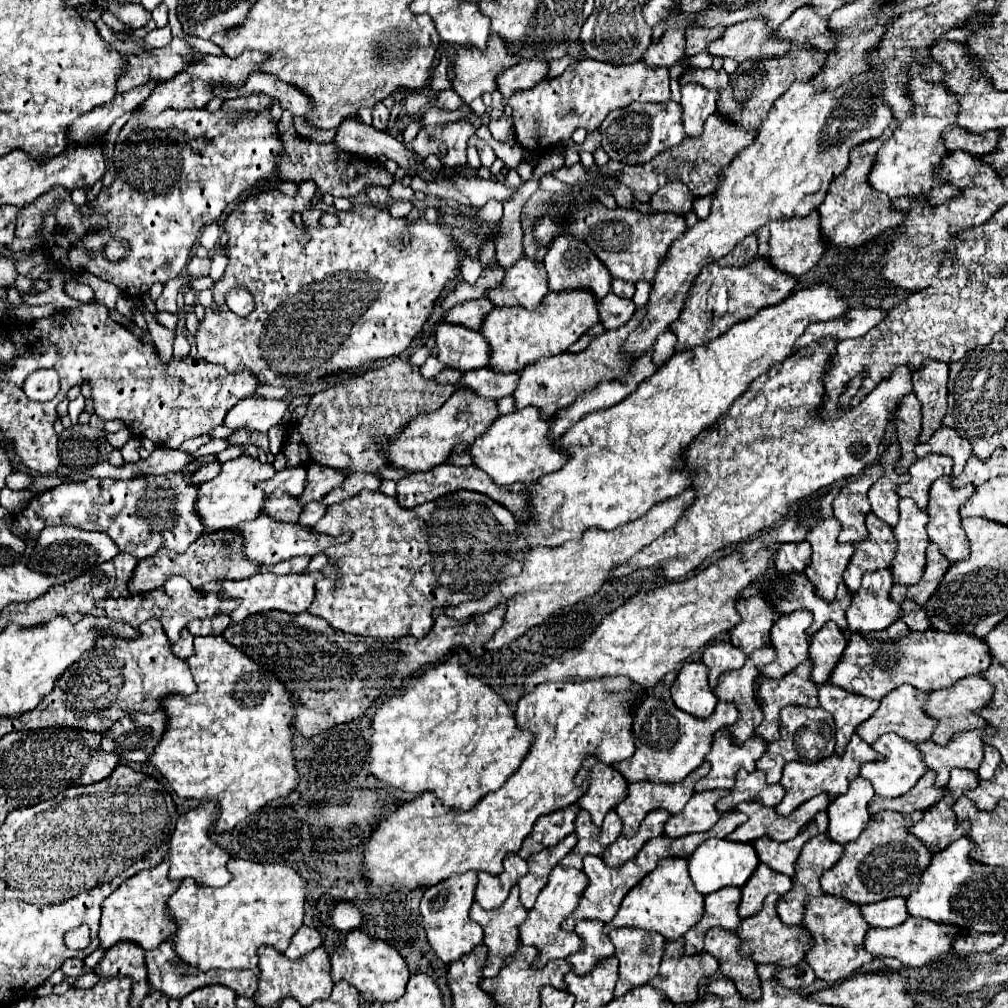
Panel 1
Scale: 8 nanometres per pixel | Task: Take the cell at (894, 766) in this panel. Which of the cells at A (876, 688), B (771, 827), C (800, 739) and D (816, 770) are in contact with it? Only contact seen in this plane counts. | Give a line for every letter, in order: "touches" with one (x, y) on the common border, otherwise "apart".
A: apart
B: apart
C: apart
D: touches (871, 761)

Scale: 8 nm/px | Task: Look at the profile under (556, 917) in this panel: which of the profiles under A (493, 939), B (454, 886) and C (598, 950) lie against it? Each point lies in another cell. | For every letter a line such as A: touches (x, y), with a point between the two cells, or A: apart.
A: touches (518, 926)
B: apart
C: touches (580, 944)

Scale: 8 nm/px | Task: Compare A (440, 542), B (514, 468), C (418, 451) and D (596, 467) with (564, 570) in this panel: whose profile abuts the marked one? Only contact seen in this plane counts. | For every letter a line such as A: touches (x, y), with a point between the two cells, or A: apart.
A: touches (492, 586)
B: apart
C: apart
D: touches (609, 530)

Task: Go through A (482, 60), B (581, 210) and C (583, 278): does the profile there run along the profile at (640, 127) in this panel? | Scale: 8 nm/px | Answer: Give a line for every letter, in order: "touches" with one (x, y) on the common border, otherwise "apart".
A: apart
B: apart
C: apart

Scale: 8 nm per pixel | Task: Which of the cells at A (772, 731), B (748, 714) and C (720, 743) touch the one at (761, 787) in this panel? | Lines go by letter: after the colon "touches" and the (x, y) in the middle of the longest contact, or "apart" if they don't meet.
A: apart
B: apart
C: touches (736, 774)

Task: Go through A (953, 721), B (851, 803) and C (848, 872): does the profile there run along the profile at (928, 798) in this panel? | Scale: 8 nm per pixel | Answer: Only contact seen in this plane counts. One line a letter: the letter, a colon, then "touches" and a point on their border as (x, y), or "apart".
A: apart
B: touches (867, 806)
C: touches (891, 810)

